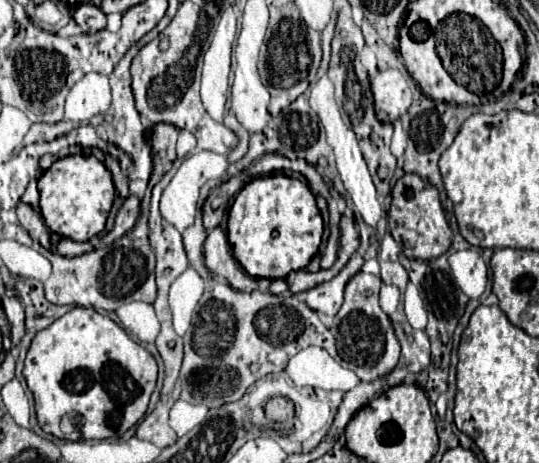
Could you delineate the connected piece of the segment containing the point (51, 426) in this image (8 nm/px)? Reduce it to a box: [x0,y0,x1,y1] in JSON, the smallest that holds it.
[24,306,156,440]

